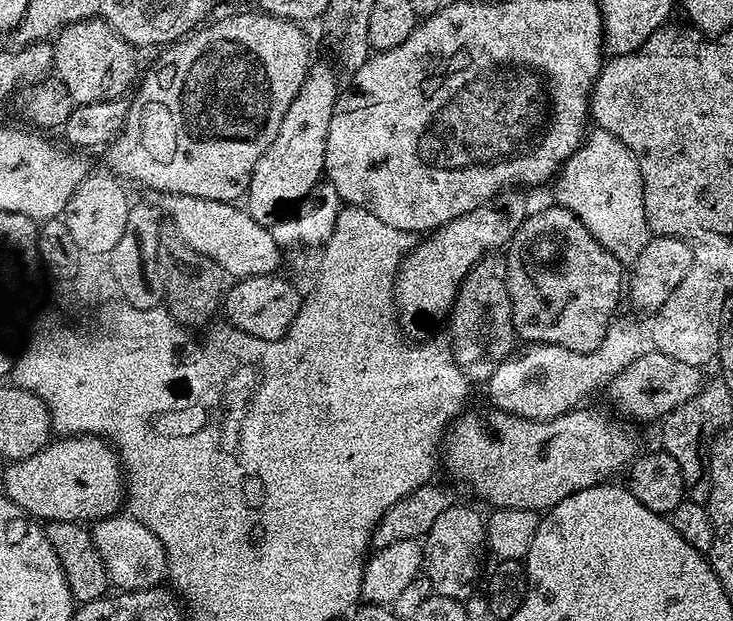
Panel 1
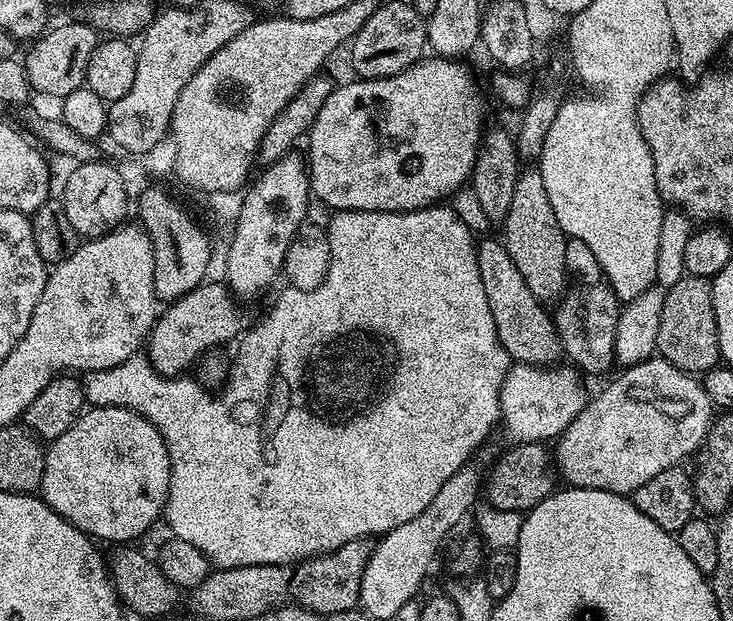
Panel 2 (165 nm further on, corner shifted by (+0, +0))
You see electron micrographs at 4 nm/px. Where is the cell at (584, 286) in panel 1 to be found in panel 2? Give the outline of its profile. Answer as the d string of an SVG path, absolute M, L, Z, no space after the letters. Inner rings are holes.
M569 239L565 250L565 262L567 271L573 277L580 276L584 285L580 288L580 296L576 292L569 291L563 297L564 305L554 312L556 332L560 335L560 347L563 353L573 360L571 363L581 373L604 372L614 364L616 327L622 309L621 305L616 299L612 285L601 273L598 258L594 258L594 250L590 250L586 242Z

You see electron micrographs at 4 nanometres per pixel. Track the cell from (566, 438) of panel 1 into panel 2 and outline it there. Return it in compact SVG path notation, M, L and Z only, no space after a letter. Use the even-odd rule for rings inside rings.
M649 358L638 362L632 367L625 367L613 384L608 384L596 397L594 395L584 405L584 408L574 418L573 422L555 441L554 444L554 460L558 467L558 476L565 485L573 488L597 488L598 490L606 490L613 492L619 496L631 497L634 490L638 490L638 486L642 486L646 482L650 482L650 478L662 474L662 470L667 468L675 468L685 463L684 459L695 457L696 453L704 444L704 439L708 436L708 431L712 429L714 419L714 405L712 400L706 394L703 383L693 373L683 372L678 366L674 366L670 361L663 358Z

